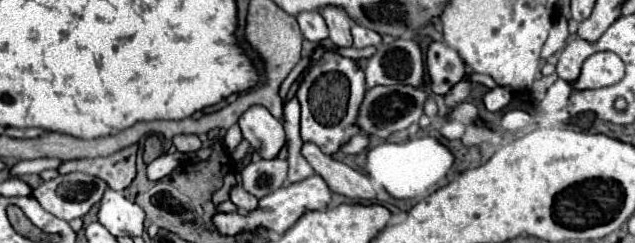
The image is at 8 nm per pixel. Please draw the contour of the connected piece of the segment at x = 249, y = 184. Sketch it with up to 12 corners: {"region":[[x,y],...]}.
{"region":[[260,159],[242,169],[244,189],[262,199],[286,185],[286,159]]}

